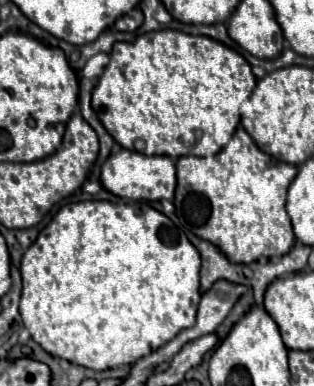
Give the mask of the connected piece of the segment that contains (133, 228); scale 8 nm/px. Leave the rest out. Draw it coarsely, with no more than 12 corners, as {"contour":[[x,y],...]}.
{"contour":[[148,204],[64,206],[22,258],[52,356],[108,370],[196,320],[201,257]]}

